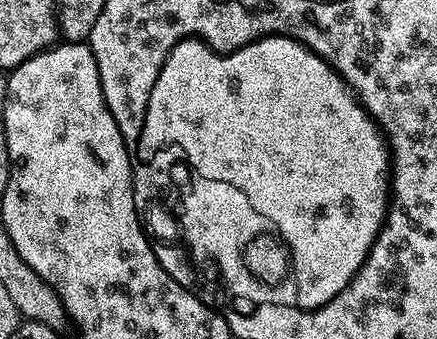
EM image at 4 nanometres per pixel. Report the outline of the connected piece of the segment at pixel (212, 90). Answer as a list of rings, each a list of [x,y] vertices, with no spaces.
[[[289,37],[252,42],[250,46],[235,50],[235,57],[223,61],[213,57],[211,53],[205,52],[200,45],[188,44],[181,45],[175,54],[169,54],[161,68],[159,79],[155,79],[153,102],[150,105],[148,124],[140,140],[140,150],[149,152],[157,149],[157,145],[165,145],[165,141],[181,141],[181,145],[185,145],[185,149],[189,150],[192,160],[197,162],[199,173],[215,178],[222,177],[232,180],[233,185],[241,185],[241,189],[245,189],[245,195],[241,193],[241,201],[245,201],[251,211],[255,207],[265,219],[269,217],[277,222],[277,225],[281,226],[281,233],[285,233],[289,237],[290,245],[293,245],[294,257],[297,257],[297,293],[301,293],[299,308],[317,305],[317,301],[325,301],[325,297],[335,298],[341,291],[341,285],[345,285],[345,277],[349,277],[349,273],[357,269],[357,261],[361,261],[365,245],[373,245],[369,242],[369,237],[377,237],[380,232],[381,201],[387,196],[387,145],[381,130],[359,104],[341,76],[322,57]]]

